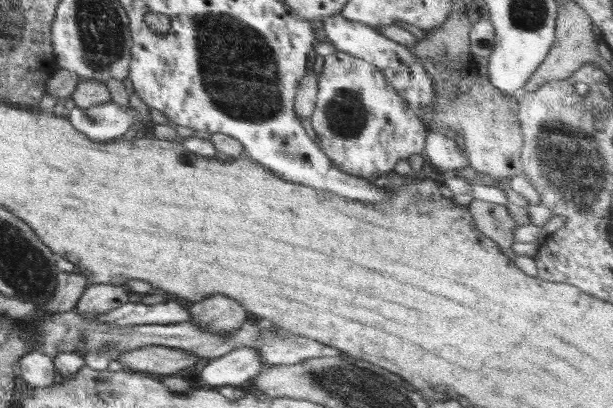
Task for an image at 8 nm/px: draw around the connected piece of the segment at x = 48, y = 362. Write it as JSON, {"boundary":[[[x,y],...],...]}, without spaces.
{"boundary":[[[40,350],[23,354],[19,360],[19,382],[35,388],[49,387],[55,383],[53,358]]]}

